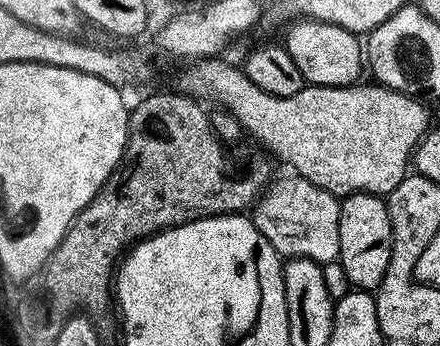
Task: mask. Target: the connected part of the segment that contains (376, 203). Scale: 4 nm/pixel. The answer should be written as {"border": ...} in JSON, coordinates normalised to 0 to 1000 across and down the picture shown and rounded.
{"border":[[[791,561],[770,590],[770,668],[775,717],[768,757],[784,775],[800,829],[848,844],[884,775],[884,740],[893,705],[893,659],[884,647],[880,587],[859,561]]]}

